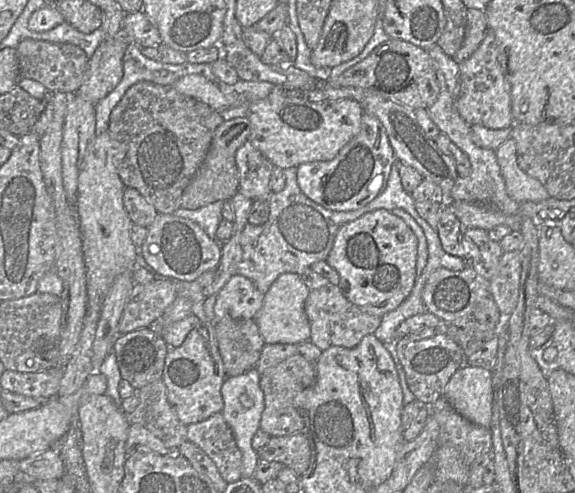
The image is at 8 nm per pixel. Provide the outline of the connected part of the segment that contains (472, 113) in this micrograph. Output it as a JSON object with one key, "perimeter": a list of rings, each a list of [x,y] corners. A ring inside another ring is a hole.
{"perimeter":[[[487,29],[477,50],[458,66],[461,89],[456,109],[464,121],[470,126],[479,124],[489,129],[512,128],[515,121],[511,110],[511,95],[498,60],[498,44],[494,32]]]}

